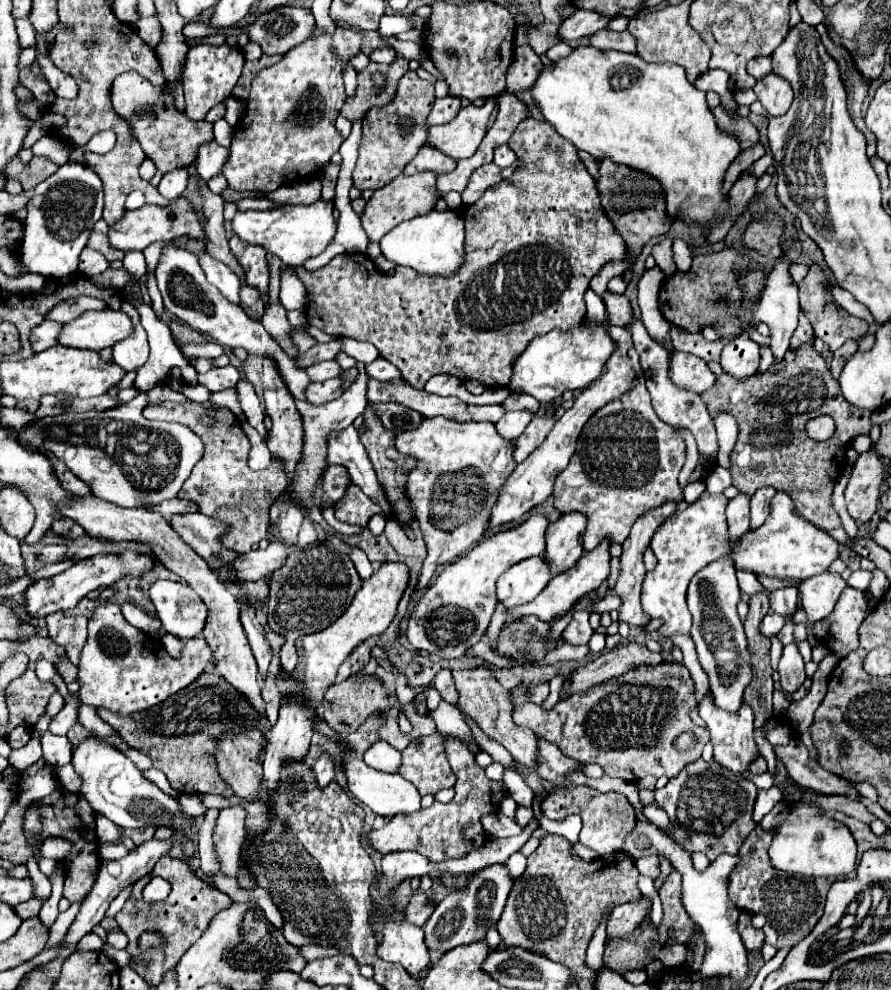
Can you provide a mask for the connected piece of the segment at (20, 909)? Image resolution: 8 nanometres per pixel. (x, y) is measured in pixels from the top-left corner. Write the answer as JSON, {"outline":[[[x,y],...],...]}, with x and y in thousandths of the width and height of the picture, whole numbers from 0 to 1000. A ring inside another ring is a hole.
{"outline":[[[35,907],[19,915],[16,915],[15,918],[18,923],[27,930],[31,927],[42,925],[48,914],[49,910],[43,907]]]}

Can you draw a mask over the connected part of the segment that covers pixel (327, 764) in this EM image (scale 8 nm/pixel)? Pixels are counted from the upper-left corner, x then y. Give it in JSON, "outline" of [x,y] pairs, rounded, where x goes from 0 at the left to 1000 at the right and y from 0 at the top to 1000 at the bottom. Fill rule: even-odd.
{"outline":[[[369,764],[358,766],[358,768],[351,772],[351,782],[356,784],[354,788],[356,788],[358,794],[369,792],[369,790],[374,788],[374,784],[376,784],[376,770],[374,770]]]}

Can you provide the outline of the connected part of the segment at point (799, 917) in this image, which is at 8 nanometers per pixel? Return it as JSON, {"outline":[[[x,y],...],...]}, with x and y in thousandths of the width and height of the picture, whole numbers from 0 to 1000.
{"outline":[[[850,834],[836,853],[829,859],[829,871],[823,877],[820,889],[818,889],[818,907],[823,913],[832,919],[852,923],[856,921],[861,925],[861,933],[856,937],[859,952],[870,956],[872,960],[879,956],[892,956],[897,954],[919,931],[924,925],[926,905],[930,895],[935,893],[935,887],[906,887],[906,885],[888,885],[877,883],[874,879],[868,879],[863,875],[861,857],[868,842]]]}

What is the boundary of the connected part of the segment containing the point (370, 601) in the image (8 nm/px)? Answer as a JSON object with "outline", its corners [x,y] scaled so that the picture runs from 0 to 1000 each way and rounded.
{"outline":[[[432,568],[428,570],[416,584],[407,586],[407,592],[398,600],[394,612],[389,618],[369,634],[356,640],[338,642],[333,646],[333,659],[336,659],[336,673],[329,681],[329,685],[338,685],[342,689],[342,697],[347,697],[347,713],[358,713],[363,699],[374,691],[378,675],[385,671],[385,667],[405,651],[407,646],[430,640],[439,626],[443,624],[446,610],[459,590],[459,574],[452,568]]]}

